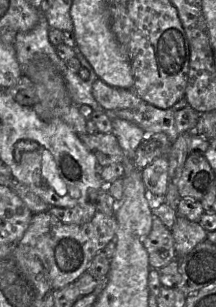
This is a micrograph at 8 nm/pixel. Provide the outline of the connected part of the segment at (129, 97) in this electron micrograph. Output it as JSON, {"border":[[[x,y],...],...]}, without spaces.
{"border":[[[94,80],[92,94],[104,110],[132,110],[147,105],[132,89],[111,87],[102,80]]]}

